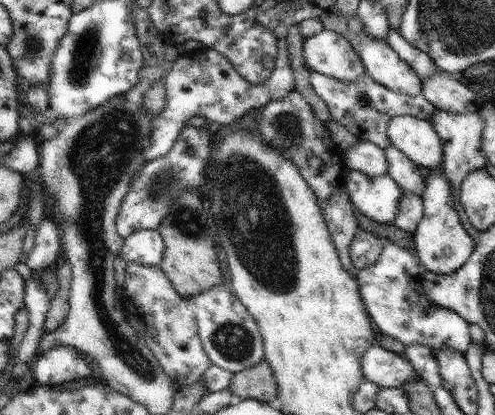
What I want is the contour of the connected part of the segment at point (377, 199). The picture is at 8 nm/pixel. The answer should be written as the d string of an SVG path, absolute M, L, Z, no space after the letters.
M348 170L343 183L352 205L363 216L387 224L396 219L403 191L389 175L371 176L358 170Z

